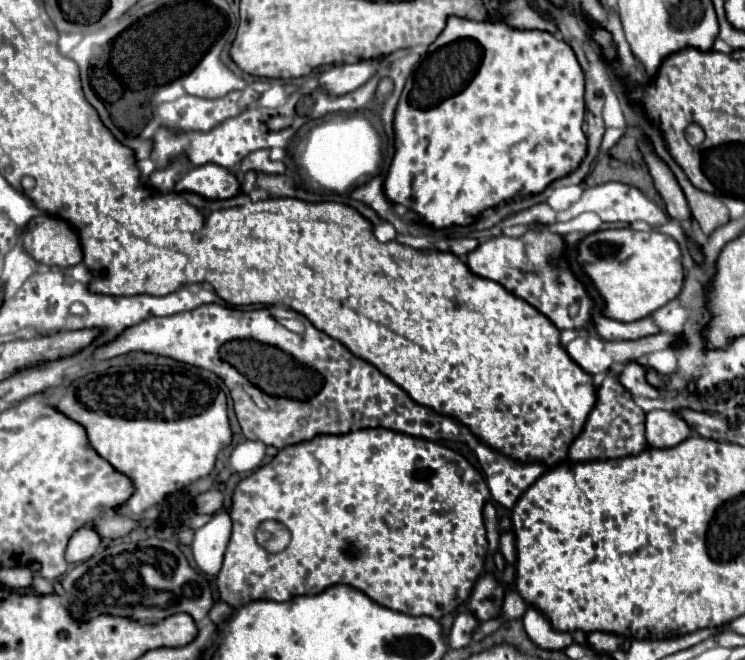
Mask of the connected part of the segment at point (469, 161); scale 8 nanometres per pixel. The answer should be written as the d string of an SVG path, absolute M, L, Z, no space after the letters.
M451 16L451 30L437 36L425 60L409 76L399 98L393 130L395 154L383 192L433 228L465 226L503 200L543 192L553 180L577 170L587 152L583 134L583 70L573 50L541 30L513 30L503 22L475 22Z

